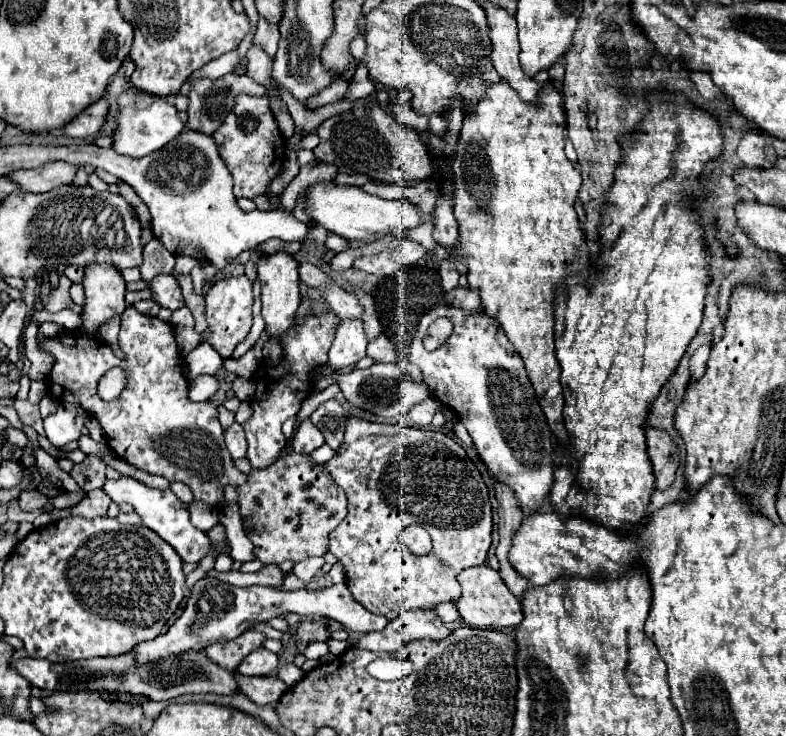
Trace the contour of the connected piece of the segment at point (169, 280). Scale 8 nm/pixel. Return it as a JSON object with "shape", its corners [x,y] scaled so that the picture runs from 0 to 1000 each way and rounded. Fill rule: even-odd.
{"shape":[[[202,372],[188,383],[187,391],[193,397],[193,408],[206,418],[224,421],[234,416],[229,386],[219,372]]]}

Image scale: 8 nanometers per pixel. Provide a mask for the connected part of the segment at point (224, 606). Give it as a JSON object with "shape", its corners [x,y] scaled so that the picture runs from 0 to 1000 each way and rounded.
{"shape":[[[257,785],[244,799],[244,807],[239,813],[239,821],[232,832],[232,837],[216,851],[216,856],[193,872],[178,875],[170,880],[176,889],[176,899],[186,897],[201,897],[216,886],[237,886],[237,883],[260,883],[262,878],[272,872],[290,872],[303,867],[308,859],[321,853],[328,845],[341,845],[351,837],[361,834],[382,834],[382,837],[415,837],[427,845],[433,845],[440,856],[450,856],[458,861],[473,859],[473,856],[489,856],[494,848],[491,837],[473,834],[466,829],[455,815],[450,815],[443,796],[422,793],[410,802],[349,802],[338,796],[316,796],[316,799],[300,799],[295,793],[280,791],[277,785]]]}

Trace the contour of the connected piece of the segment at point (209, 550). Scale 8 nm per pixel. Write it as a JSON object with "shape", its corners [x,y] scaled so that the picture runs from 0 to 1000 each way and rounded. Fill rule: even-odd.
{"shape":[[[155,647],[150,652],[137,652],[132,658],[132,666],[135,671],[148,682],[148,685],[168,685],[170,688],[170,696],[181,704],[183,715],[188,715],[191,720],[196,720],[206,734],[211,734],[224,750],[226,755],[232,758],[232,764],[242,764],[242,766],[254,766],[254,761],[265,753],[272,753],[272,758],[277,758],[280,753],[288,753],[293,755],[293,739],[290,734],[282,734],[282,736],[270,736],[265,731],[262,723],[252,720],[249,715],[244,715],[242,709],[242,696],[239,696],[239,688],[224,677],[224,671],[211,663],[211,666],[204,666],[204,663],[191,663],[170,649],[163,649],[163,647]]]}

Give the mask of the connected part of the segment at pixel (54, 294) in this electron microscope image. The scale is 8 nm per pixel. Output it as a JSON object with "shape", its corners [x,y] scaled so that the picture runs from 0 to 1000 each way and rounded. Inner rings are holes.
{"shape":[[[76,372],[76,389],[64,397],[61,410],[59,410],[59,416],[56,416],[61,424],[74,424],[74,421],[87,418],[87,413],[89,413],[89,402],[87,402],[89,386],[92,386],[92,383],[89,383],[81,372]]]}

